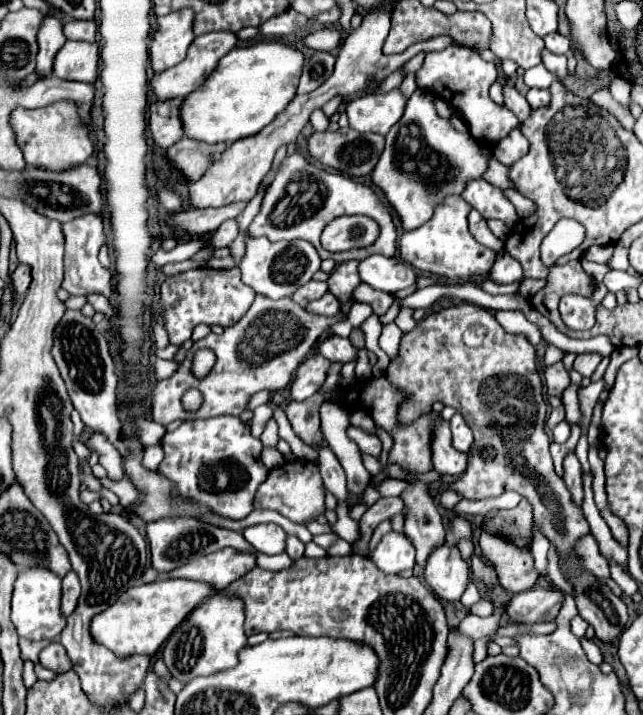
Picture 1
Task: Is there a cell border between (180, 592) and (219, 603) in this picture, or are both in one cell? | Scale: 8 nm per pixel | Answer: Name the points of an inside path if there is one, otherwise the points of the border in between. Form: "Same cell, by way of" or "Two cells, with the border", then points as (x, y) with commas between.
Two cells, with the border (160, 651), (169, 635), (175, 630), (175, 627), (180, 625), (185, 620), (185, 617), (193, 609), (197, 608), (197, 605), (201, 605), (214, 592)

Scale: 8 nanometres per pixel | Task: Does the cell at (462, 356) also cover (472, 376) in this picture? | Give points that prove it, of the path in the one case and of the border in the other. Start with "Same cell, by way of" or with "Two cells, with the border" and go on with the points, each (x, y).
Same cell, by way of (467, 366)

